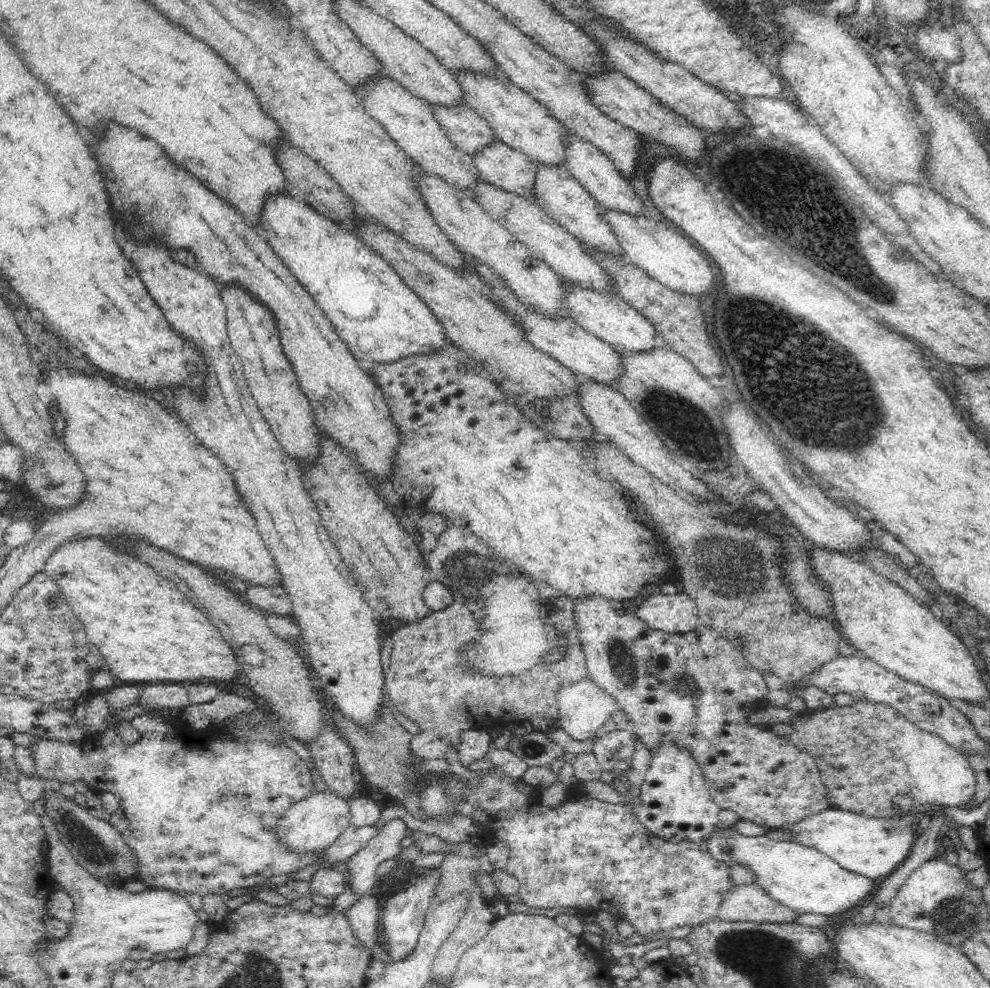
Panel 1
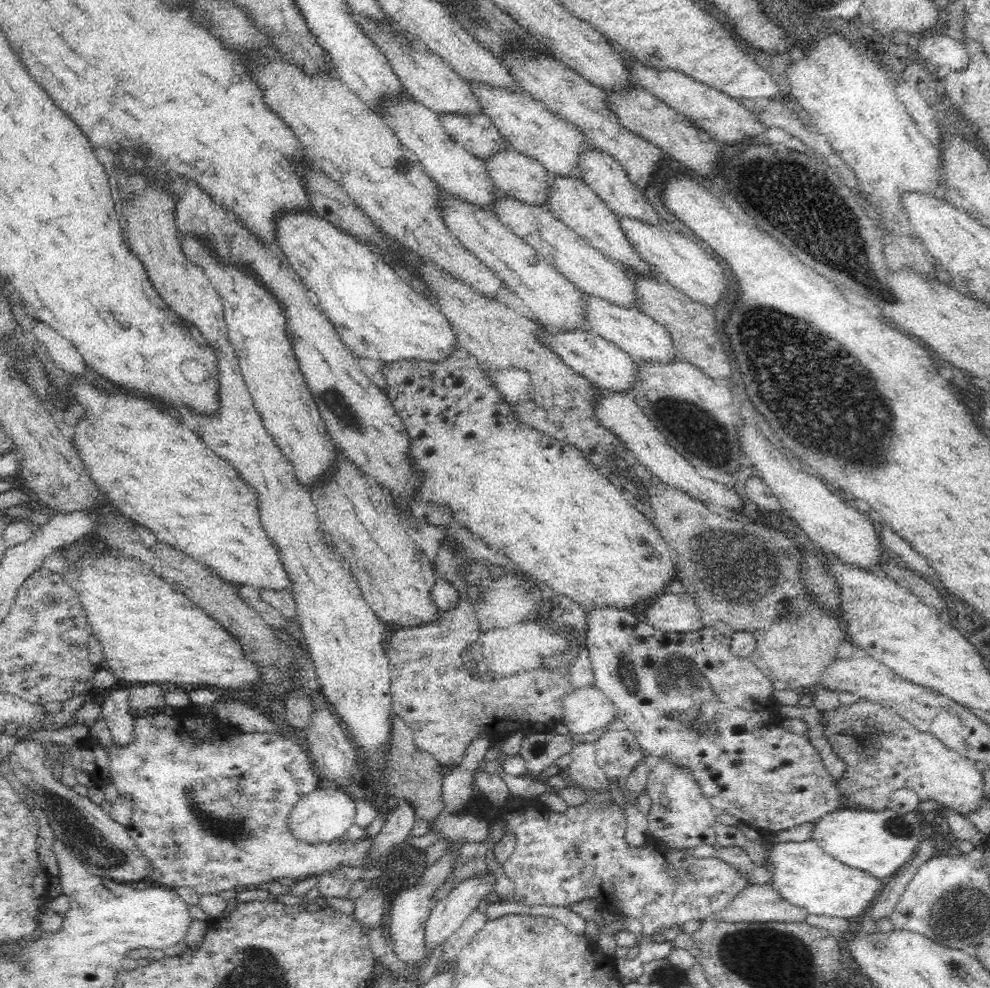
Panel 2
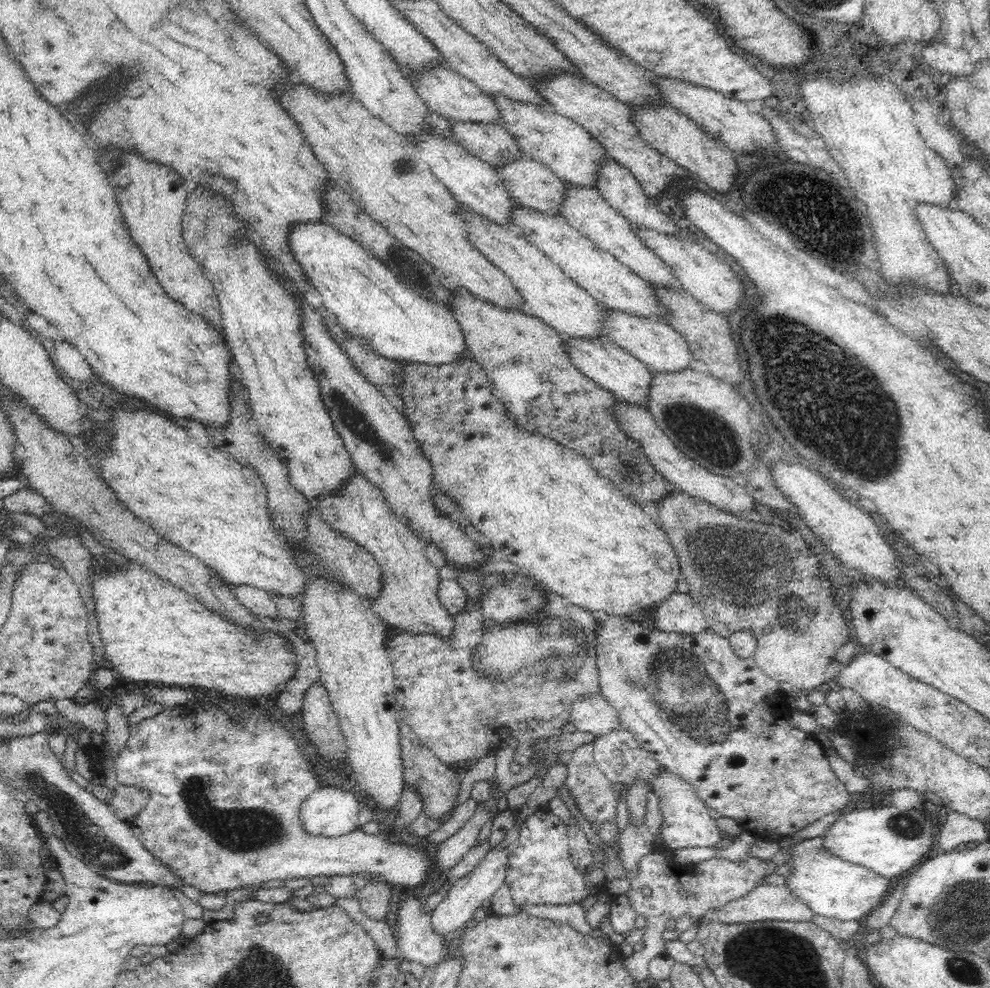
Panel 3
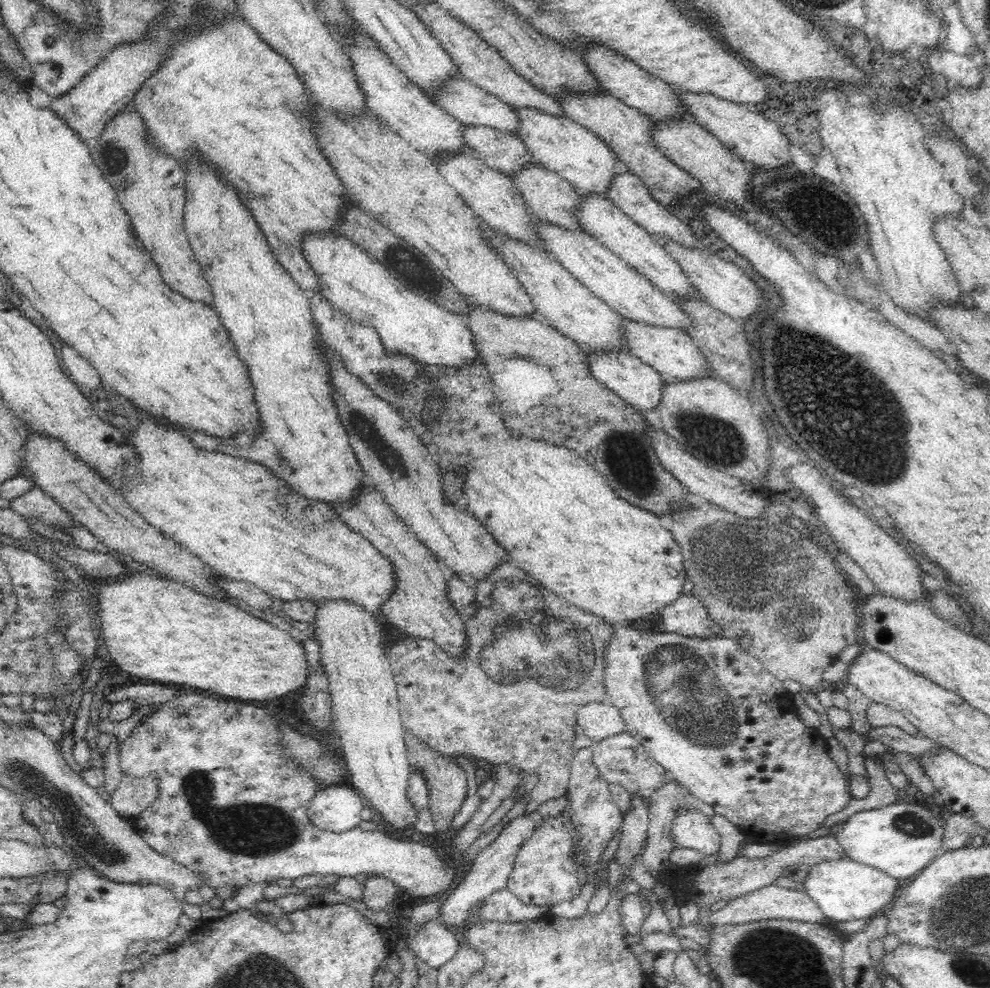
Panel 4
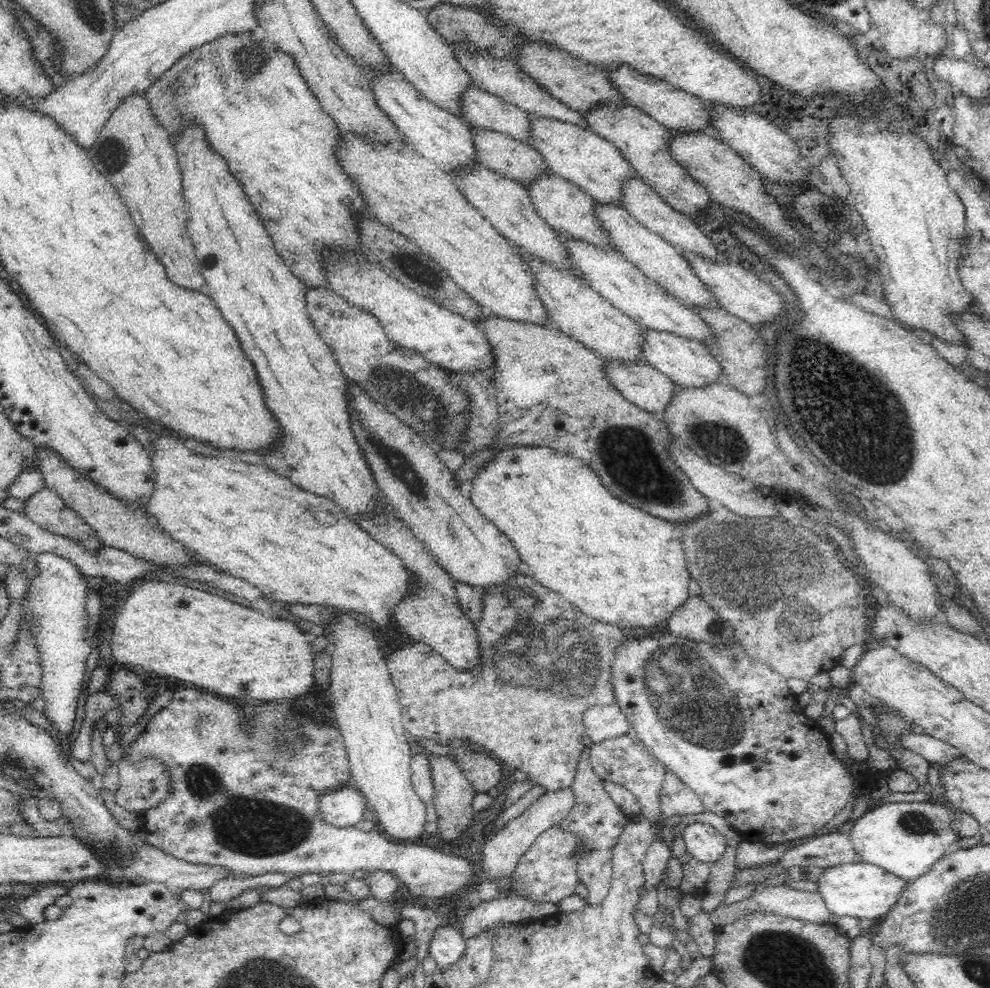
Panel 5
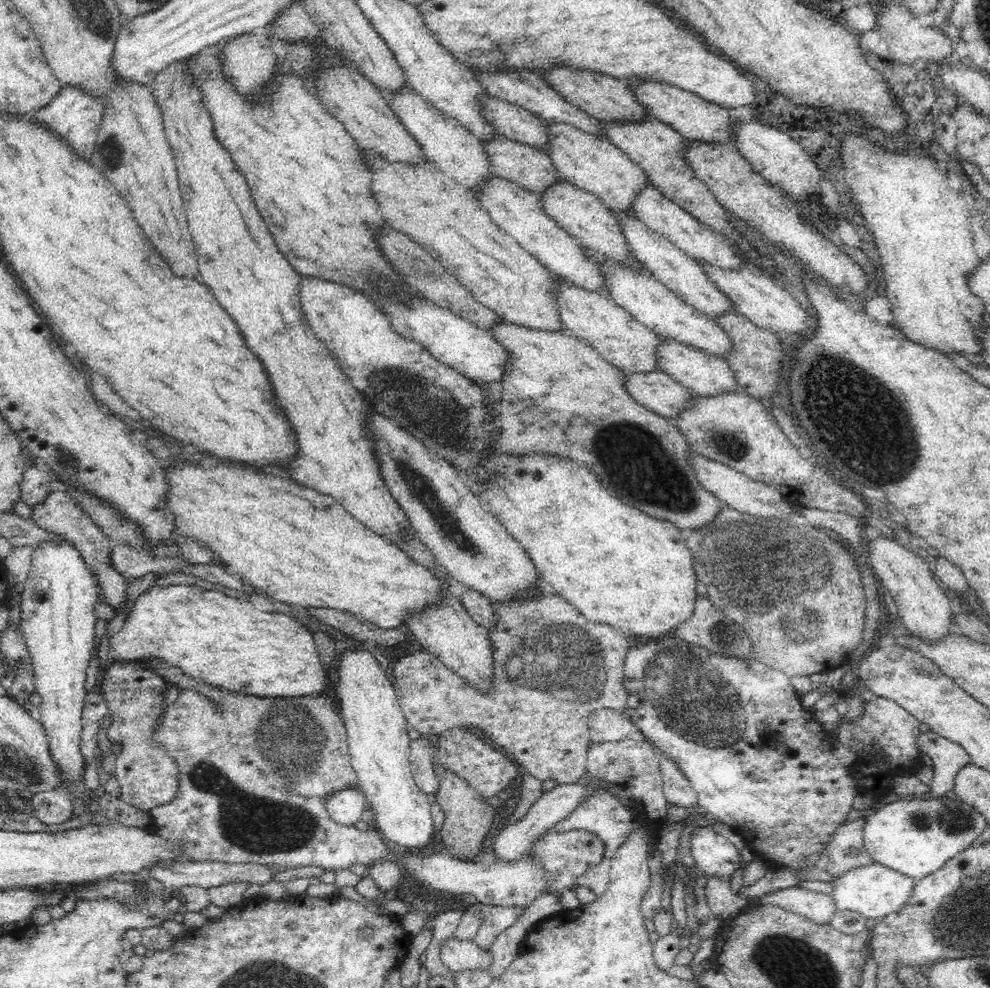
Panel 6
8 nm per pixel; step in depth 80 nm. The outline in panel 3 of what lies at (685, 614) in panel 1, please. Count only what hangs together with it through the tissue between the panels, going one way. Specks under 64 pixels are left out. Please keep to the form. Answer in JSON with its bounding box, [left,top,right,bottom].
[651,591,708,633]

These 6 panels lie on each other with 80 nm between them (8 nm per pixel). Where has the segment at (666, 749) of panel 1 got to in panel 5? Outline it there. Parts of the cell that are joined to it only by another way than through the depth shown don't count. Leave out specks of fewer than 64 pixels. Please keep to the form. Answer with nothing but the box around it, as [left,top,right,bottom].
[681,821,727,864]

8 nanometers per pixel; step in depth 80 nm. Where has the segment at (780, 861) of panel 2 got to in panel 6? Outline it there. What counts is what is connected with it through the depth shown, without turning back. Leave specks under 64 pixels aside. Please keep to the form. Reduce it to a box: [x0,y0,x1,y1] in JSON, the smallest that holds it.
[827,863,915,920]

